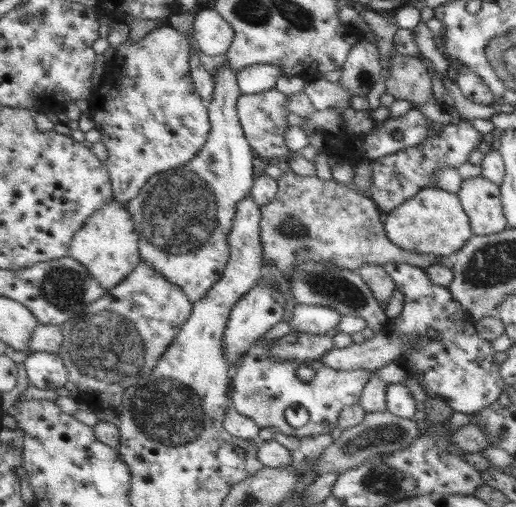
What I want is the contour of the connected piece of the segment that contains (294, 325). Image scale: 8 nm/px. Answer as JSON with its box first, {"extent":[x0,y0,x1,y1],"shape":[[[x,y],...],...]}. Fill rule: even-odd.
{"extent":[287,303,341,335],"shape":[[[296,303],[287,323],[294,333],[326,335],[329,330],[337,329],[341,317],[329,307]]]}

